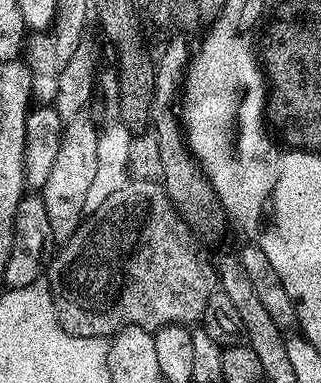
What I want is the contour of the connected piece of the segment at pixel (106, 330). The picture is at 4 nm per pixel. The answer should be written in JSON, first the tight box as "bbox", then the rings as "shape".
{"bbox":[45,180,216,338],"shape":[[[134,180],[123,184],[121,190],[113,190],[46,265],[45,279],[51,287],[55,313],[69,334],[110,338],[121,328],[158,330],[164,324],[191,326],[202,317],[211,293],[216,291],[216,273],[203,265],[191,227],[183,221],[162,183]]]}

